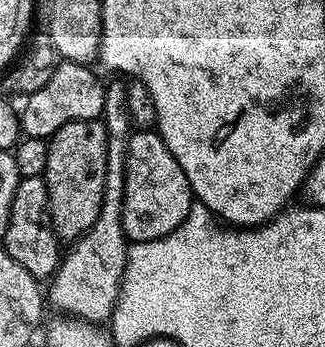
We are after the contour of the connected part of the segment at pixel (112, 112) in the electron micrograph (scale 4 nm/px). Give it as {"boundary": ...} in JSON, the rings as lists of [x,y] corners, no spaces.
{"boundary":[[[126,84],[105,85],[104,110],[100,117],[106,126],[106,145],[108,154],[106,155],[106,177],[104,178],[104,198],[100,202],[100,214],[96,214],[96,222],[88,226],[88,230],[65,249],[52,279],[49,281],[50,292],[48,288],[48,304],[55,308],[55,313],[62,316],[74,316],[78,320],[89,320],[91,324],[101,325],[109,321],[113,314],[114,303],[120,294],[121,278],[125,270],[126,251],[128,241],[124,234],[122,225],[122,203],[124,202],[124,174],[126,173],[126,141],[130,139],[132,125],[130,115],[128,114],[128,102],[126,101]]]}

